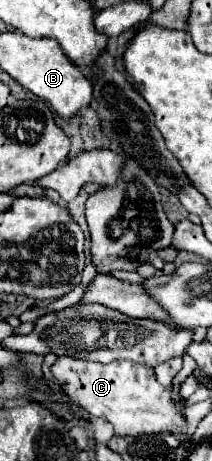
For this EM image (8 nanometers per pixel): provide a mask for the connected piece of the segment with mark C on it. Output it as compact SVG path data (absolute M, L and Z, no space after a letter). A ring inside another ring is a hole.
M61 356L51 368L53 382L65 388L65 394L73 404L85 408L93 418L107 420L113 424L119 436L143 436L159 434L161 430L175 430L183 426L181 408L183 404L171 402L171 388L163 388L153 368L133 364L131 360L117 360L111 364L99 364L79 358Z

